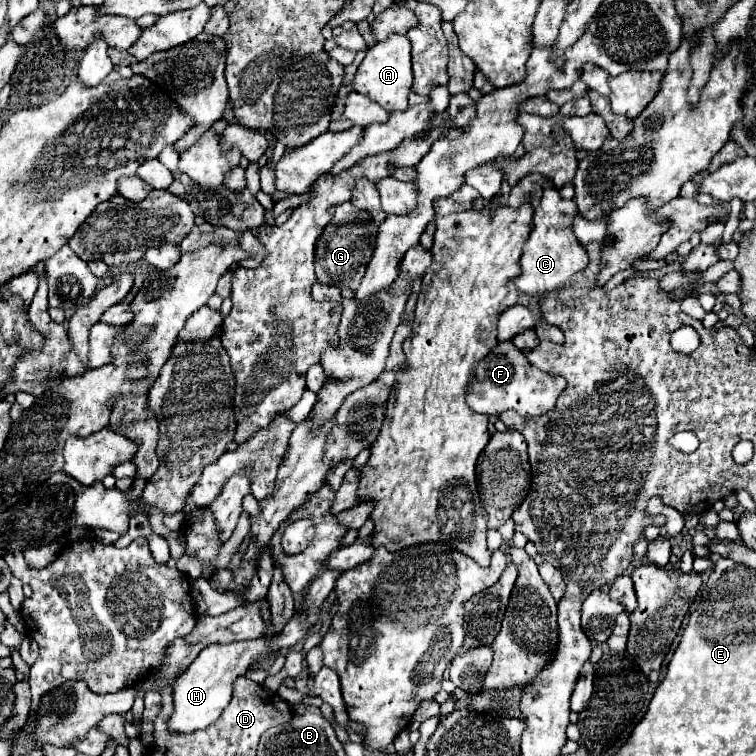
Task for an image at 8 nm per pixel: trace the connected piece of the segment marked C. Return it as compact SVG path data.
M553 184L543 188L541 204L535 208L533 230L523 246L521 254L521 276L515 278L515 286L529 296L543 296L547 292L563 288L563 284L579 270L587 268L587 250L575 240L571 230L571 220L575 218L577 204L573 200L563 200Z

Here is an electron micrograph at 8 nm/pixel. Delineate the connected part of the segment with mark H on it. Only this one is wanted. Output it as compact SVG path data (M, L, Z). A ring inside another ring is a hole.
M325 570L321 572L309 586L309 594L305 600L305 606L309 606L311 614L307 618L305 624L301 624L300 616L296 613L285 625L281 634L275 634L271 638L265 638L265 642L251 642L251 640L241 640L241 642L229 642L229 644L209 644L201 650L201 654L197 656L195 662L191 662L191 666L179 676L179 680L173 686L173 702L175 702L175 710L169 718L169 726L173 732L195 732L195 730L203 730L207 728L221 712L223 708L229 704L231 700L231 690L233 690L233 682L237 676L245 674L245 670L257 660L257 656L275 656L279 650L283 648L293 648L307 632L309 626L313 626L317 622L317 612L321 608L321 604L325 602L325 598L329 596L329 592L335 588L337 578L341 576L341 570Z

